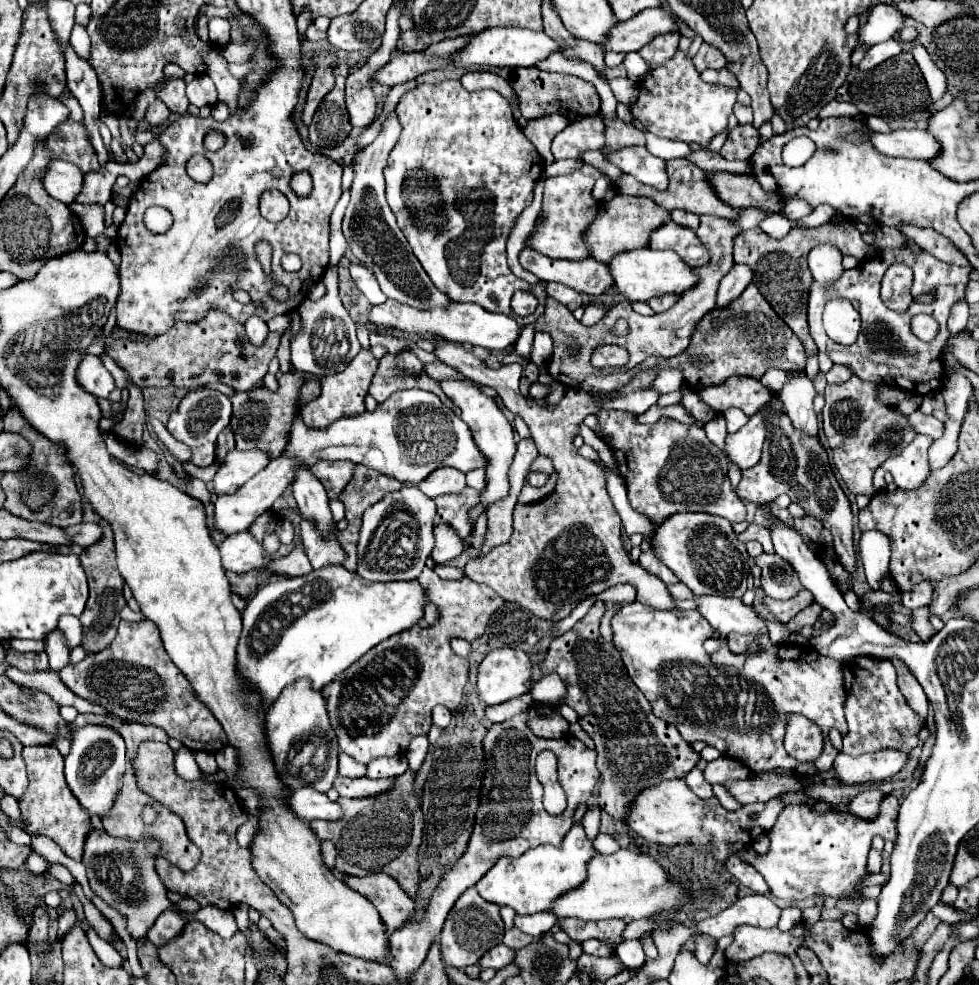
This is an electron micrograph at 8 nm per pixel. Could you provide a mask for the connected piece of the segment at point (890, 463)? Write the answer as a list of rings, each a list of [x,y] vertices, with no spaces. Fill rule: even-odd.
[[[916,435],[915,440],[899,456],[889,458],[885,464],[881,464],[875,470],[873,486],[877,490],[883,490],[887,486],[885,480],[883,480],[883,474],[891,472],[893,478],[895,478],[895,484],[899,488],[903,488],[903,490],[919,488],[927,480],[927,476],[931,472],[929,462],[927,462],[927,450],[929,450],[931,442],[933,442],[931,436]]]

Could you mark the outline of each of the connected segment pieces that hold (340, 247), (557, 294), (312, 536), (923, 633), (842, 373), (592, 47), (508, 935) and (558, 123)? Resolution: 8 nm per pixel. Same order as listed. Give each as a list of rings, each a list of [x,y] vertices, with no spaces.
[[[350,189],[343,192],[343,196],[331,216],[331,260],[339,260],[347,250],[347,240],[341,234],[341,222],[343,222],[343,214],[345,214],[345,208],[347,208],[349,201]]]
[[[549,282],[547,284],[547,290],[549,290],[549,296],[555,298],[565,304],[569,310],[575,310],[581,306],[581,294],[577,294],[573,288],[569,286],[561,286],[561,284],[555,284],[555,282]]]
[[[303,520],[301,538],[303,538],[305,552],[307,552],[313,568],[323,568],[325,564],[341,564],[345,560],[345,552],[335,542],[335,532],[333,532],[333,536],[323,540],[321,534],[307,520]]]
[[[921,608],[921,610],[915,610],[915,612],[913,612],[913,630],[919,634],[919,638],[921,638],[923,642],[929,640],[929,638],[937,632],[937,630],[929,624],[927,614],[929,614],[927,608]]]
[[[833,366],[833,368],[827,372],[826,380],[829,384],[839,384],[839,382],[849,380],[849,376],[851,376],[849,368],[845,368],[845,366]]]
[[[585,42],[585,46],[577,46],[577,48],[573,48],[573,52],[561,52],[561,54],[565,58],[581,58],[581,60],[593,64],[599,72],[605,70],[605,62],[603,62],[603,56],[605,54],[603,54],[601,48],[597,48],[597,44]]]
[[[509,928],[509,930],[505,932],[503,942],[505,942],[509,948],[513,948],[513,950],[521,950],[521,948],[529,946],[531,942],[537,942],[540,939],[542,939],[542,935],[530,936],[529,934],[523,934],[523,932],[517,930],[517,928]]]
[[[551,114],[551,116],[545,116],[545,118],[539,118],[539,120],[529,120],[527,126],[523,128],[525,136],[537,146],[541,158],[545,160],[545,164],[553,164],[555,158],[553,154],[549,152],[549,146],[551,146],[551,140],[555,138],[555,134],[559,134],[561,130],[565,130],[565,126],[569,124],[569,120],[561,114]]]

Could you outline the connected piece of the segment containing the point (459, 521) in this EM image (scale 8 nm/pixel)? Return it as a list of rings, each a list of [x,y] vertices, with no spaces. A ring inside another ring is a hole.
[[[465,486],[461,492],[451,492],[451,494],[443,494],[433,498],[435,506],[437,506],[437,514],[435,514],[435,524],[445,522],[449,526],[453,526],[461,538],[467,538],[471,532],[471,524],[469,524],[469,510],[479,504],[479,492]]]

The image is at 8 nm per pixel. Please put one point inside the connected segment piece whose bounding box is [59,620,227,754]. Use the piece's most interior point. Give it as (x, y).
(134, 679)

